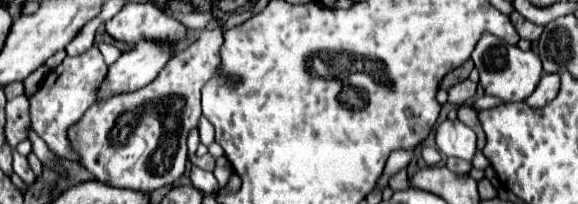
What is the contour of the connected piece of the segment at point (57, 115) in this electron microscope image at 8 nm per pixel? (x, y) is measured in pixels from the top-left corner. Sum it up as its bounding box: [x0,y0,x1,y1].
[30,47,108,163]

